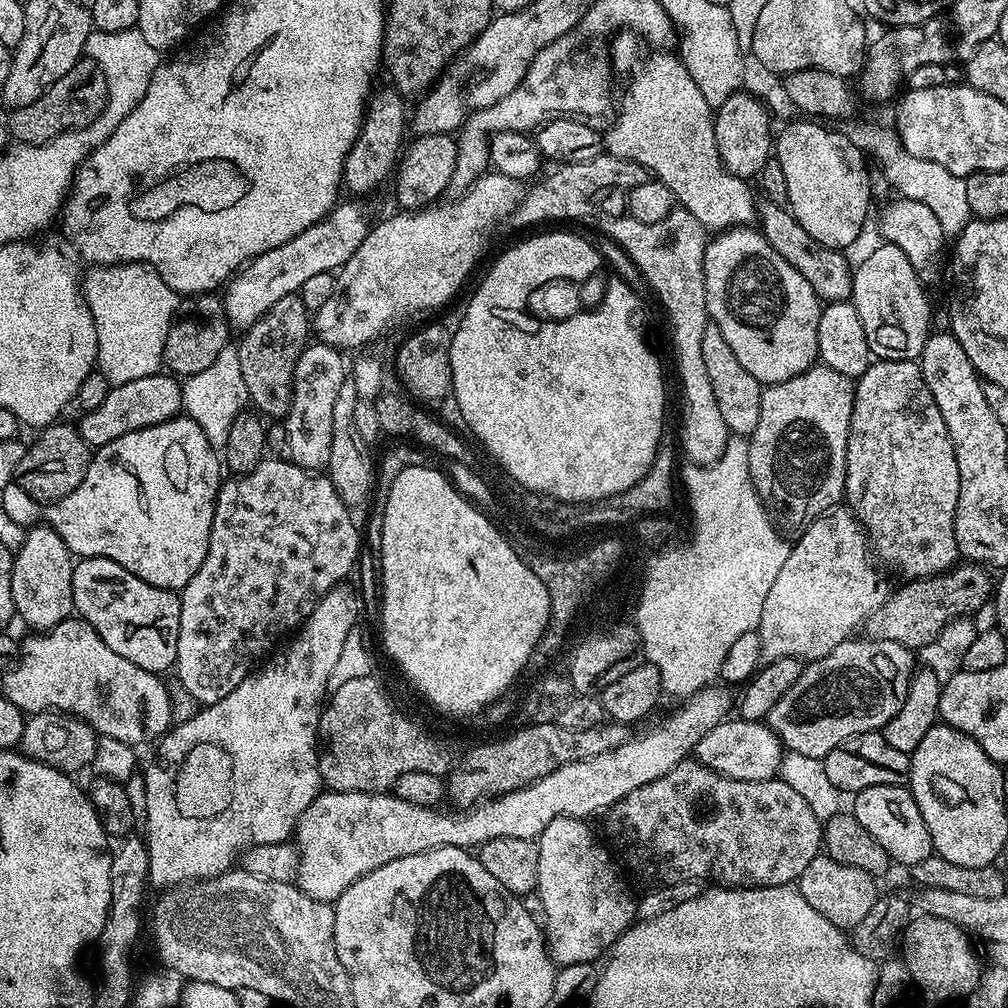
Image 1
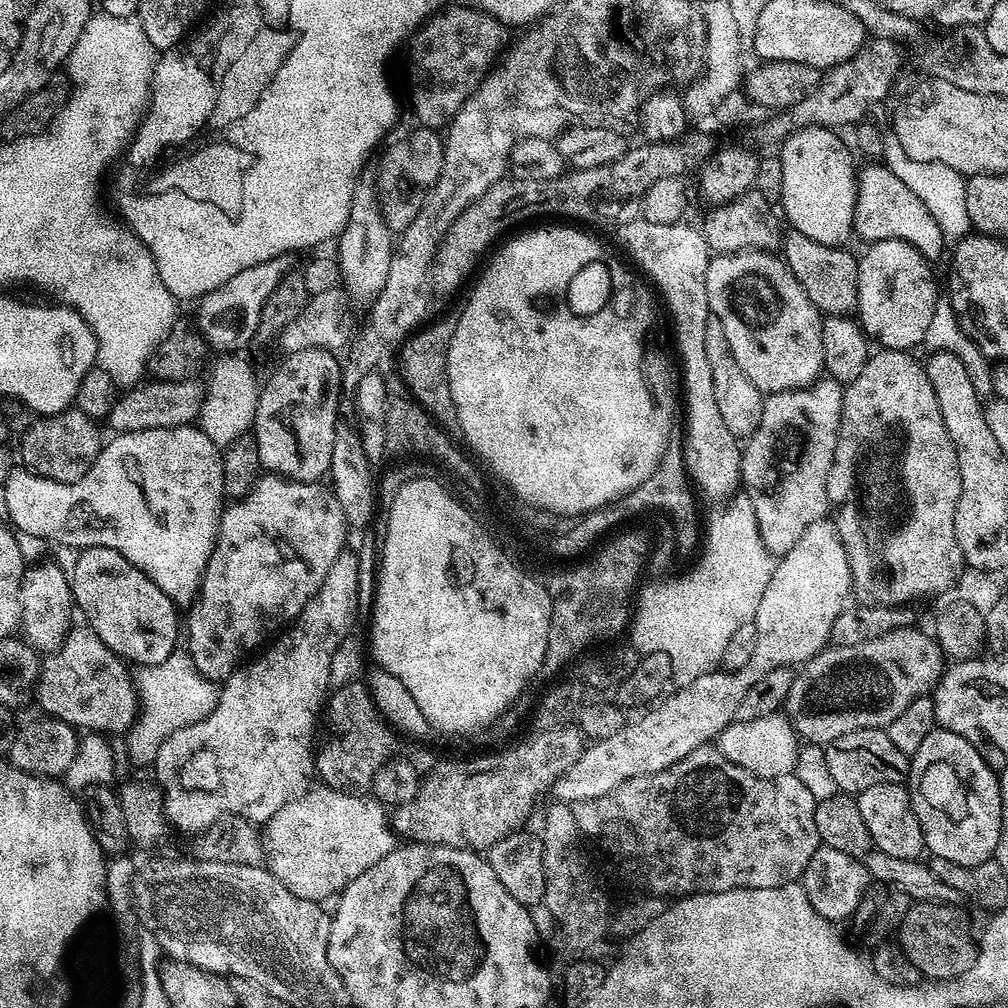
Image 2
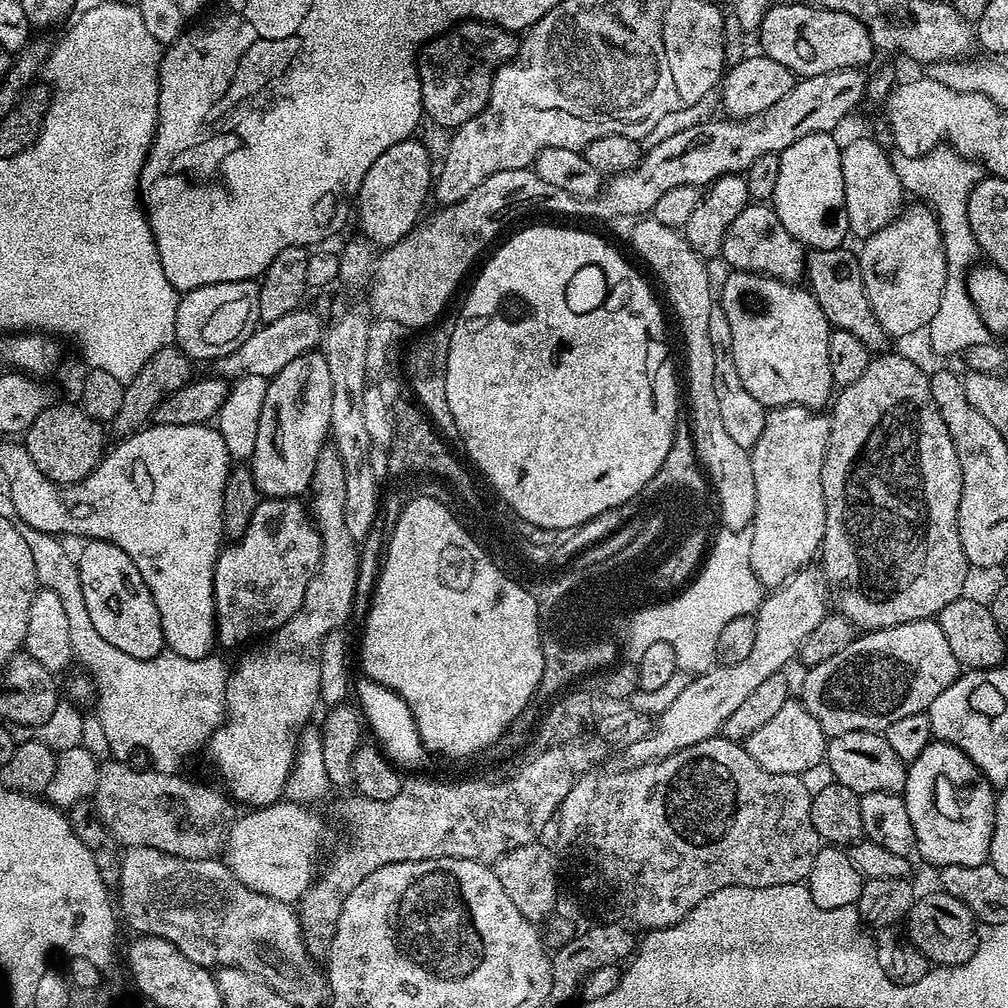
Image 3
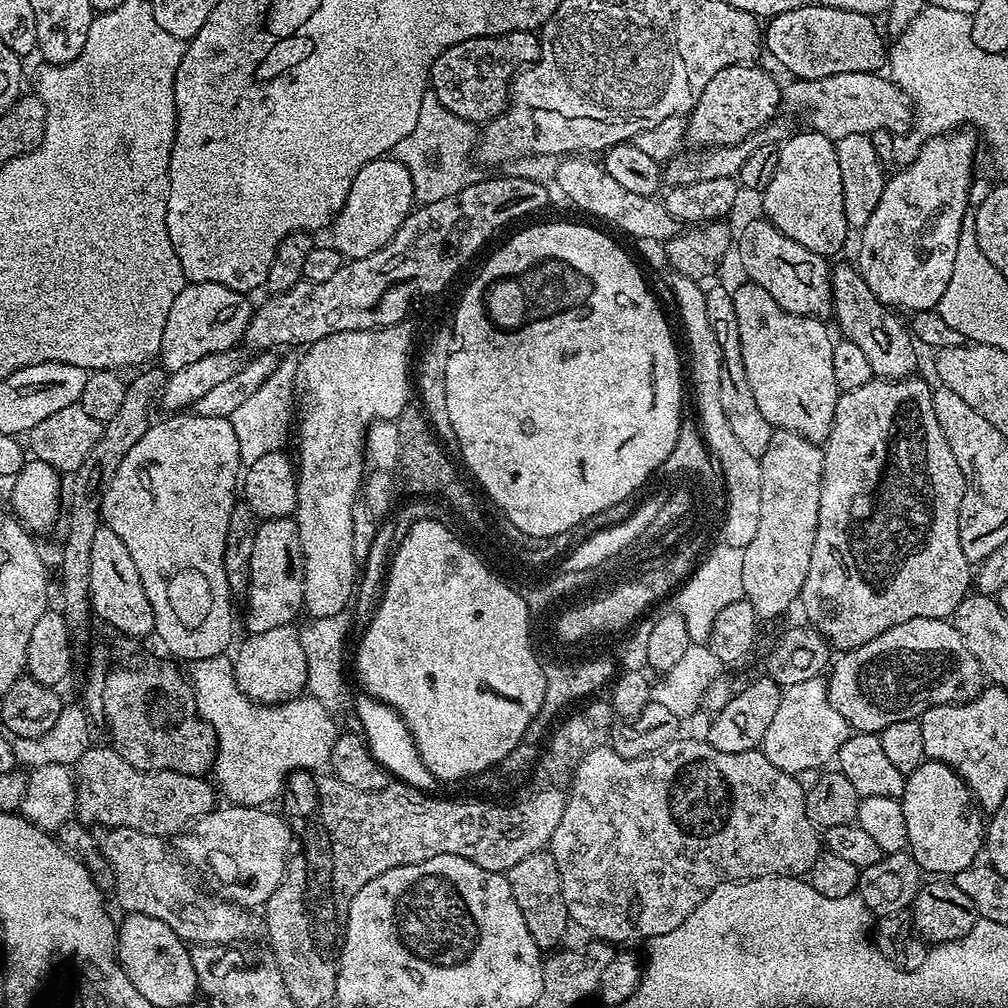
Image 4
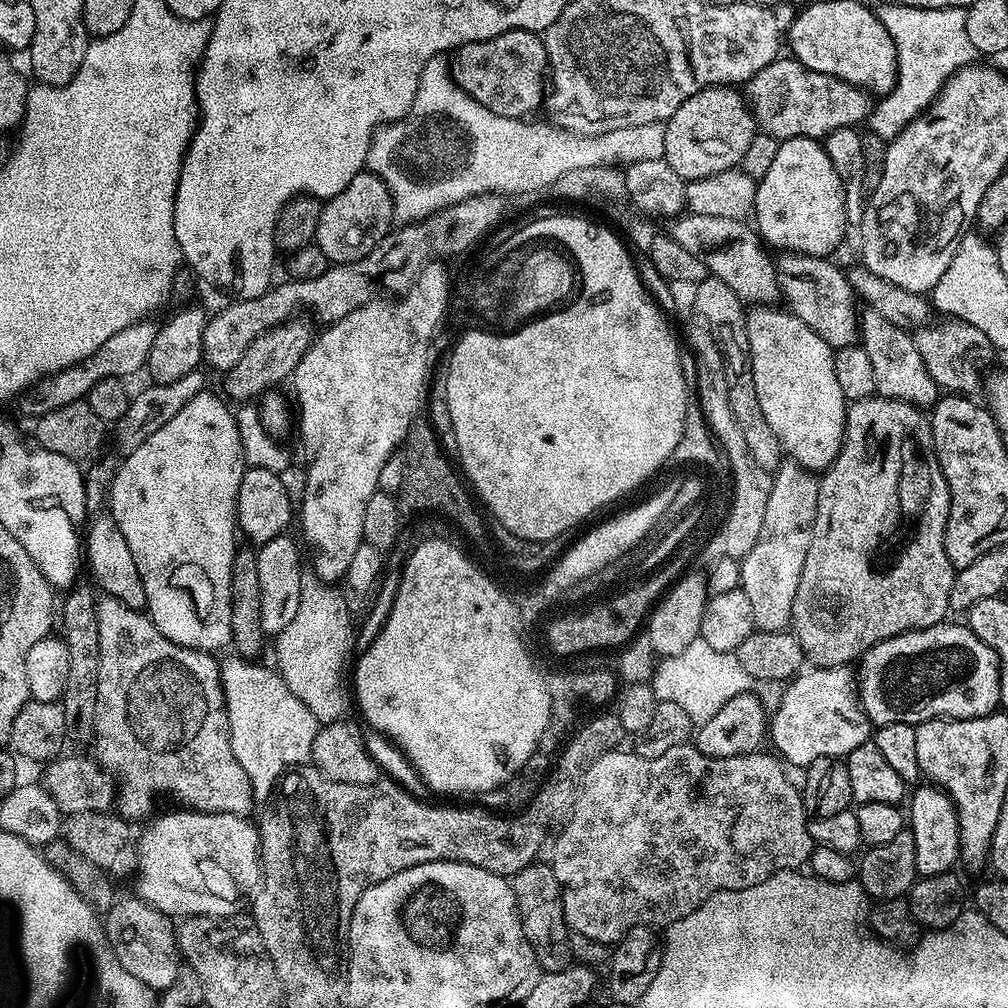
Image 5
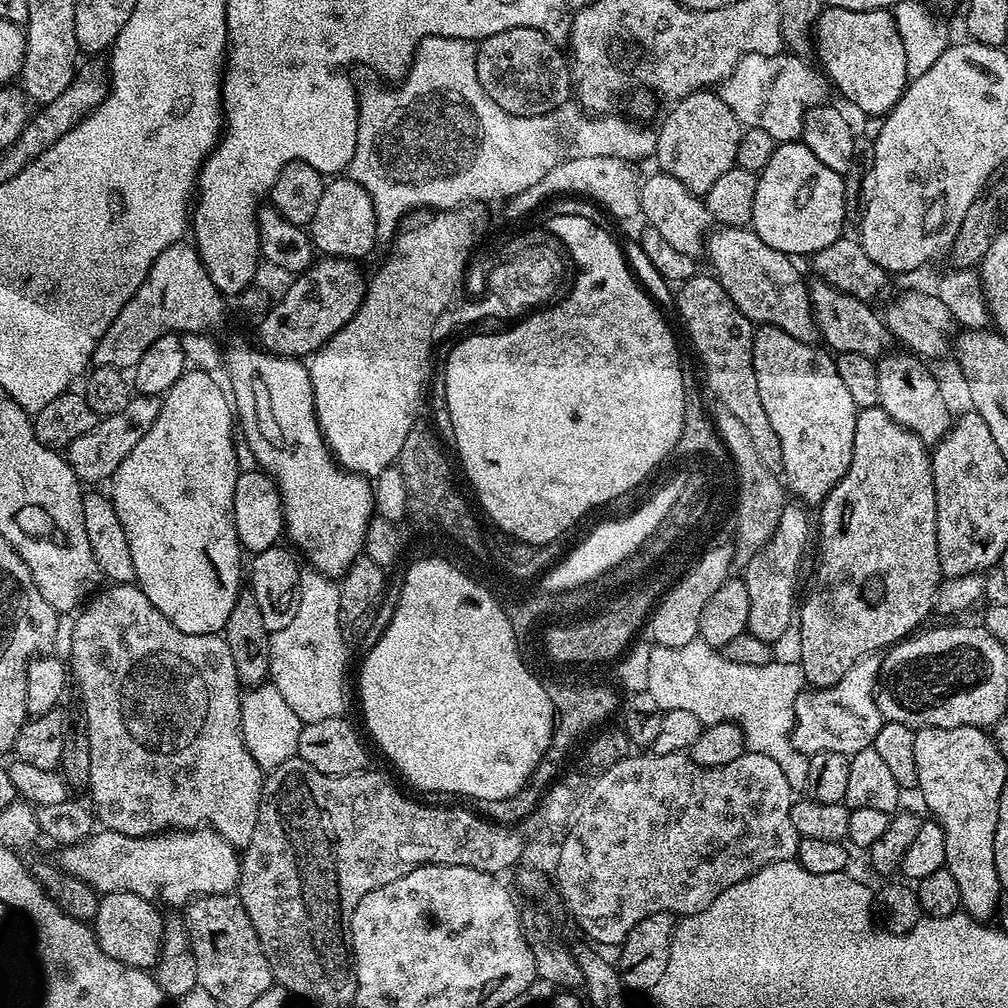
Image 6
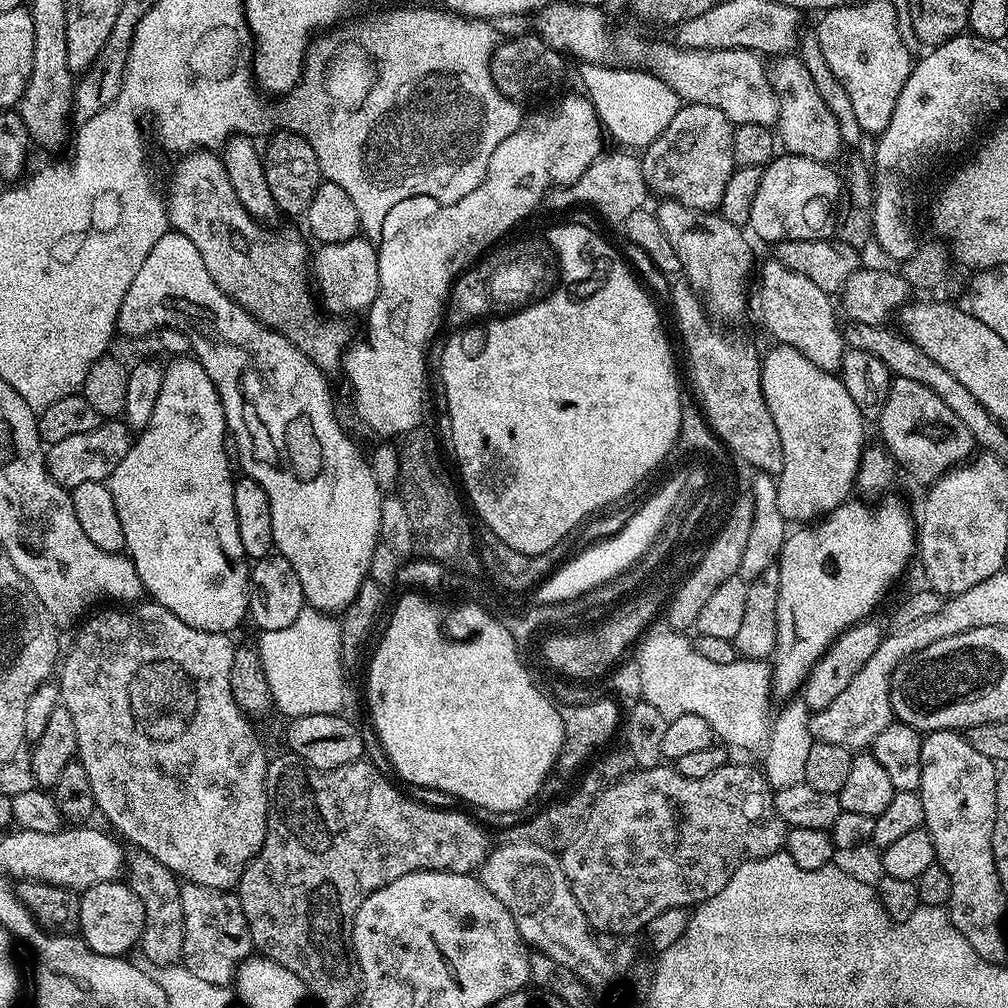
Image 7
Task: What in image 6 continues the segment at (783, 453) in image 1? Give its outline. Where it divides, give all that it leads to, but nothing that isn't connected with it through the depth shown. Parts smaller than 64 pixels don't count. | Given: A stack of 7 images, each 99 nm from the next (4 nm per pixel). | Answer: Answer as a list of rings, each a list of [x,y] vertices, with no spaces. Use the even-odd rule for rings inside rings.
[[[799,502],[785,503],[782,510],[782,516],[778,518],[778,526],[774,526],[774,532],[770,534],[770,538],[766,542],[766,546],[762,546],[762,550],[758,550],[758,554],[754,554],[754,558],[750,558],[750,562],[742,569],[742,579],[746,586],[746,594],[750,594],[750,618],[748,619],[748,631],[754,634],[754,638],[762,638],[762,642],[775,645],[776,640],[780,640],[788,632],[788,627],[793,627],[794,613],[798,608],[798,595],[796,596],[796,579],[800,576],[800,563],[804,560],[804,550],[808,546],[808,535],[813,535],[814,524],[808,521],[809,509]]]

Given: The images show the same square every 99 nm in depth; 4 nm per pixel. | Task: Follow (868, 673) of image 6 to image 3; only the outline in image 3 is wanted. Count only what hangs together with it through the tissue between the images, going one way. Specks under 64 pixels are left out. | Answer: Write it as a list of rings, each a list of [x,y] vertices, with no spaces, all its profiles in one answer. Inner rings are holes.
[[[796,698],[786,701],[781,708],[779,705],[770,722],[754,730],[754,734],[743,741],[743,746],[762,770],[770,770],[774,774],[799,774],[815,769],[819,765],[816,763],[819,760],[821,763],[826,756],[826,737],[822,726],[818,726],[814,714],[810,714],[810,710],[806,710]]]

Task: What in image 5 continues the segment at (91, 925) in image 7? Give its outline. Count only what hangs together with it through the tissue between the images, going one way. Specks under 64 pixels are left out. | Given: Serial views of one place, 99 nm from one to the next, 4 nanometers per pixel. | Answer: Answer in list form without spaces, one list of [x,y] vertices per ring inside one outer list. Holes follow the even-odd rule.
[[[117,899],[112,909],[103,917],[102,931],[108,935],[110,946],[118,962],[122,962],[124,972],[150,986],[153,993],[160,994],[179,978],[182,971],[178,932],[173,921],[163,912],[144,900],[131,899]]]

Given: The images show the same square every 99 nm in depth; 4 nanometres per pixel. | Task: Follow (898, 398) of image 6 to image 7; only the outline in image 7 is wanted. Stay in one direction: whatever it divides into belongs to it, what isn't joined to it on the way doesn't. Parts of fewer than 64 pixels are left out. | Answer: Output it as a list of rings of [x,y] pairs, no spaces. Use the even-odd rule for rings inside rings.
[[[895,377],[888,391],[886,406],[878,421],[883,445],[891,452],[901,469],[916,480],[931,482],[943,476],[949,468],[963,464],[973,455],[972,431],[922,382],[911,378]]]

